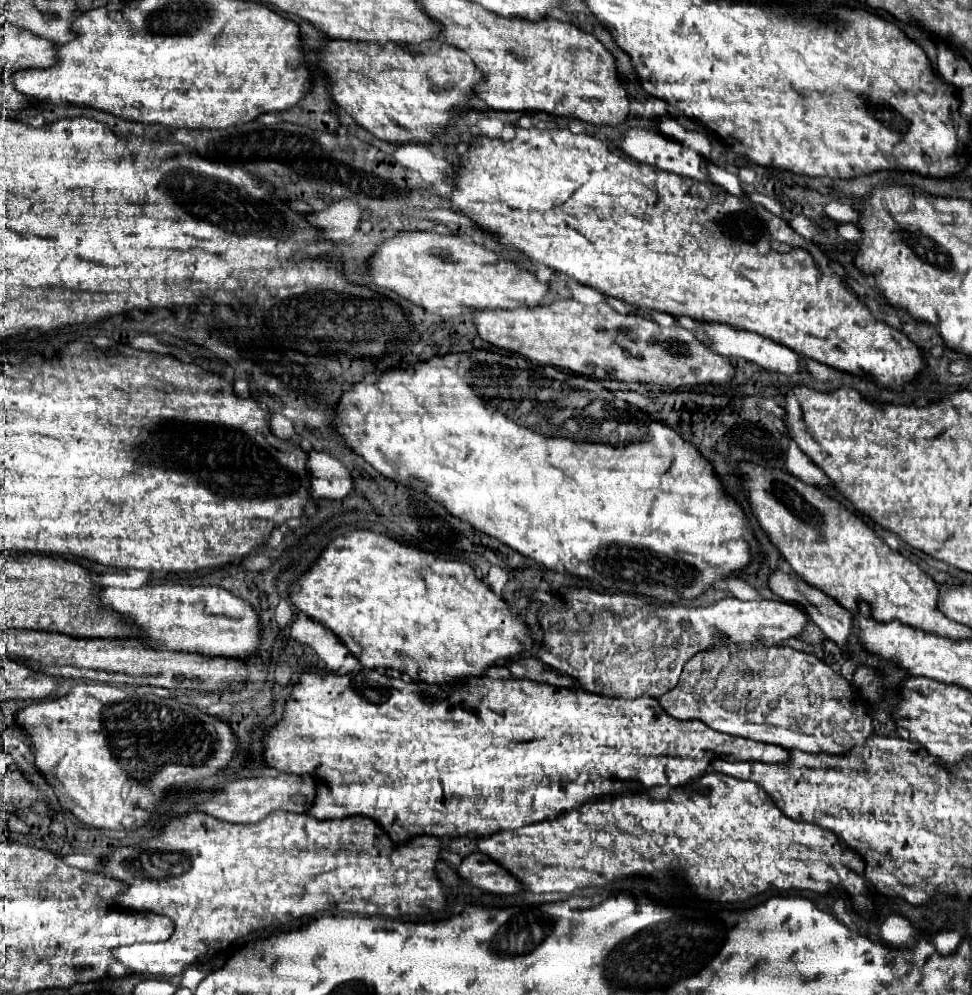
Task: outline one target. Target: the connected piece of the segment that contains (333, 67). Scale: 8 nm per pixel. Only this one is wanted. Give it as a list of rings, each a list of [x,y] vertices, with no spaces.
[[[328,40],[326,48],[320,50],[320,68],[332,80],[332,96],[340,108],[344,108],[362,128],[372,136],[390,144],[432,144],[436,136],[444,134],[454,124],[452,114],[460,114],[462,108],[470,110],[468,98],[474,96],[476,86],[486,80],[486,74],[478,70],[474,60],[452,44],[446,42],[424,42],[420,46],[400,44],[364,44]]]

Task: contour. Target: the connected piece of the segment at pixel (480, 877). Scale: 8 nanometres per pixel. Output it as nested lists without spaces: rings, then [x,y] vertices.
[[[482,852],[466,856],[458,868],[458,874],[476,888],[504,894],[504,872],[500,864],[496,860],[490,860]]]

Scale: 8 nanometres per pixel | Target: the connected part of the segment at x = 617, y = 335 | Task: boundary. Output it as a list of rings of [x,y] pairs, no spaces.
[[[556,300],[552,304],[536,308],[516,308],[516,310],[478,310],[474,312],[478,334],[482,340],[492,346],[520,354],[538,364],[548,364],[554,368],[570,370],[572,374],[594,378],[594,380],[618,380],[618,382],[640,382],[640,384],[658,384],[662,388],[678,390],[680,386],[700,386],[716,384],[726,386],[736,378],[736,368],[728,356],[714,352],[710,346],[700,342],[682,326],[660,326],[654,320],[644,316],[622,316],[608,304],[588,306],[576,300]]]

